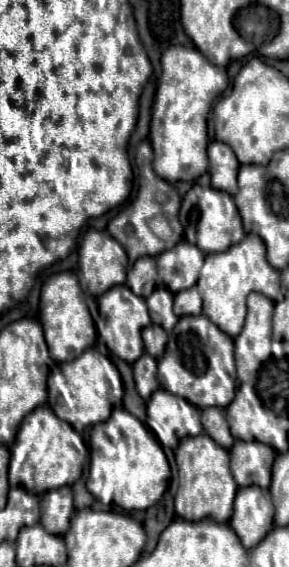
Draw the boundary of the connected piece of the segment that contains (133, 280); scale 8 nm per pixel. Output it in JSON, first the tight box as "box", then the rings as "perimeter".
{"box":[127,258,157,296],"perimeter":[[[139,258],[127,272],[127,286],[137,294],[145,296],[147,288],[157,286],[157,266],[155,258]]]}

